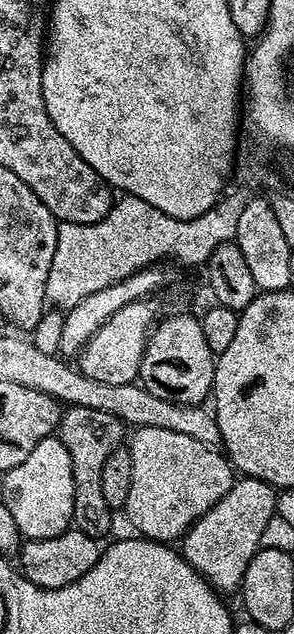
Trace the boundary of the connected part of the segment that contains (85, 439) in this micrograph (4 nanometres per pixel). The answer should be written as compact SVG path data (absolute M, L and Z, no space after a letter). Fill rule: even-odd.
M68 407L62 413L59 437L63 448L71 454L71 472L75 480L75 508L73 509L73 526L82 530L87 536L98 540L113 526L114 511L110 510L107 500L103 500L103 487L99 472L107 456L122 445L121 430L123 423L111 412L103 412L99 408Z

